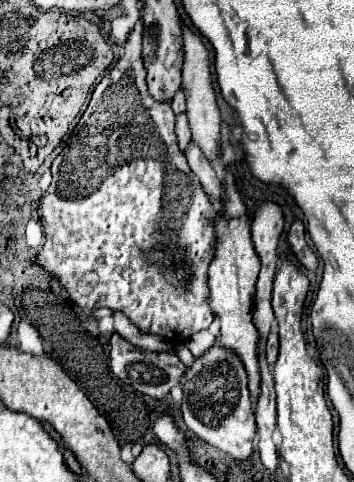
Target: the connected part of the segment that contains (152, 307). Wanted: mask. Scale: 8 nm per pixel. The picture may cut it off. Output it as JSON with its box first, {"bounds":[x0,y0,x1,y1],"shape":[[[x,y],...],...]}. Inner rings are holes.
{"bounds":[37,21,217,341],"shape":[[[137,21],[133,33],[129,35],[125,43],[125,53],[123,57],[113,65],[113,69],[99,81],[99,85],[93,91],[93,97],[81,115],[79,123],[75,125],[73,133],[65,141],[61,153],[53,159],[51,165],[53,181],[47,189],[47,193],[41,199],[41,221],[45,229],[45,245],[37,255],[37,263],[47,269],[51,275],[55,275],[61,285],[69,291],[73,303],[77,303],[83,309],[99,309],[107,307],[111,311],[121,311],[125,313],[135,325],[139,325],[141,331],[149,331],[155,335],[163,335],[167,339],[175,341],[187,341],[193,333],[209,329],[209,325],[215,319],[215,313],[211,311],[207,299],[209,299],[209,285],[207,285],[207,269],[213,261],[215,255],[215,243],[217,243],[217,233],[215,233],[215,217],[217,211],[213,203],[209,203],[207,195],[201,191],[201,183],[197,175],[187,165],[185,155],[177,147],[177,137],[175,137],[175,115],[171,109],[171,103],[157,103],[145,83],[145,67],[141,63],[141,21]]]}

